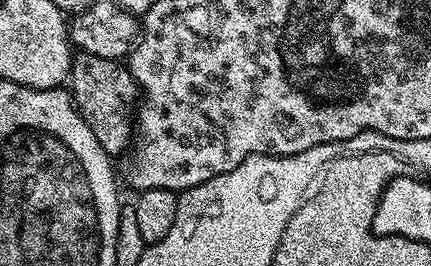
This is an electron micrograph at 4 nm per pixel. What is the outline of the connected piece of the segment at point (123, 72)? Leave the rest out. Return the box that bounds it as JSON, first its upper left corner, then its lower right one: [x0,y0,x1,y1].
[69,51,141,158]

